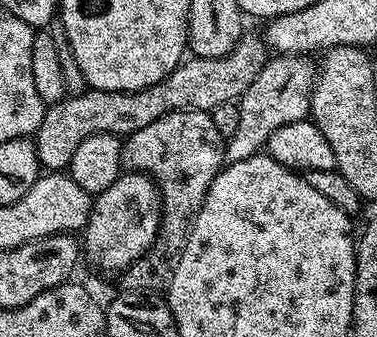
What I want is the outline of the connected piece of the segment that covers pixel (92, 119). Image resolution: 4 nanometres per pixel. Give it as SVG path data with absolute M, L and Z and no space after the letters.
M251 31L244 32L243 37L229 51L220 57L197 57L180 61L179 66L161 83L137 91L101 91L87 88L84 93L68 95L56 105L47 106L47 114L41 119L41 127L33 134L35 150L40 166L47 171L63 171L73 159L73 151L89 135L113 133L130 135L149 127L153 119L169 115L180 109L195 109L206 113L221 107L221 103L238 102L249 91L249 83L261 75L261 67L269 59L266 40Z

